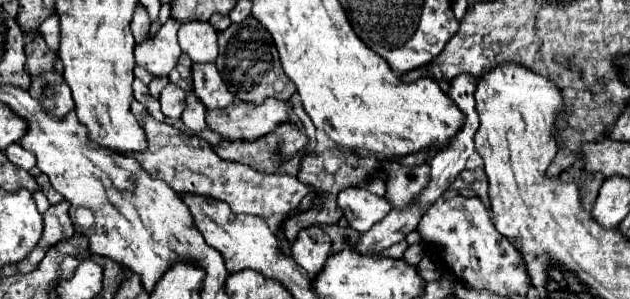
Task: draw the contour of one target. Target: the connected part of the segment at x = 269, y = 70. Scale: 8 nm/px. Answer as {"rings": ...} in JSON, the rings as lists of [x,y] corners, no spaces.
{"rings":[[[247,17],[243,23],[231,23],[229,29],[219,33],[217,37],[219,37],[219,57],[215,65],[235,99],[251,105],[261,105],[267,97],[279,101],[291,99],[291,95],[295,93],[295,85],[283,73],[279,55],[275,51],[275,43],[271,41],[271,35],[259,25],[259,21]]]}

